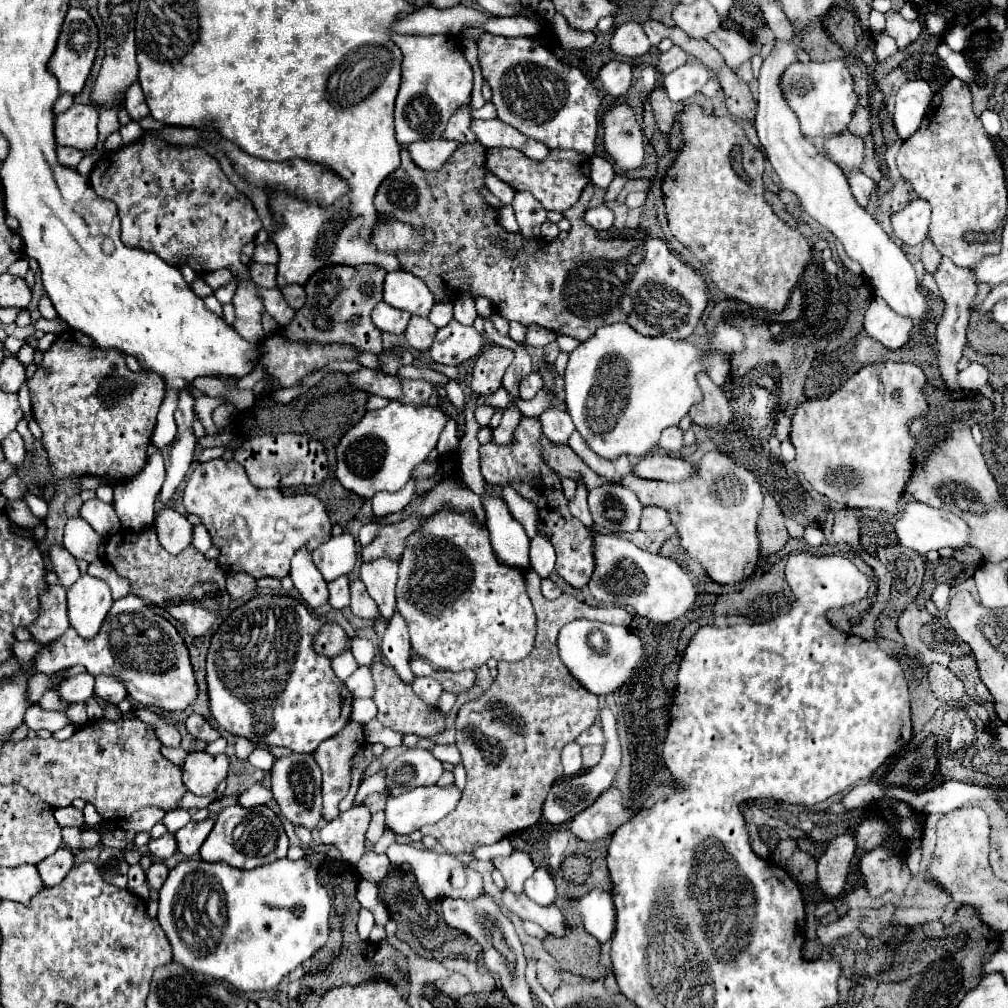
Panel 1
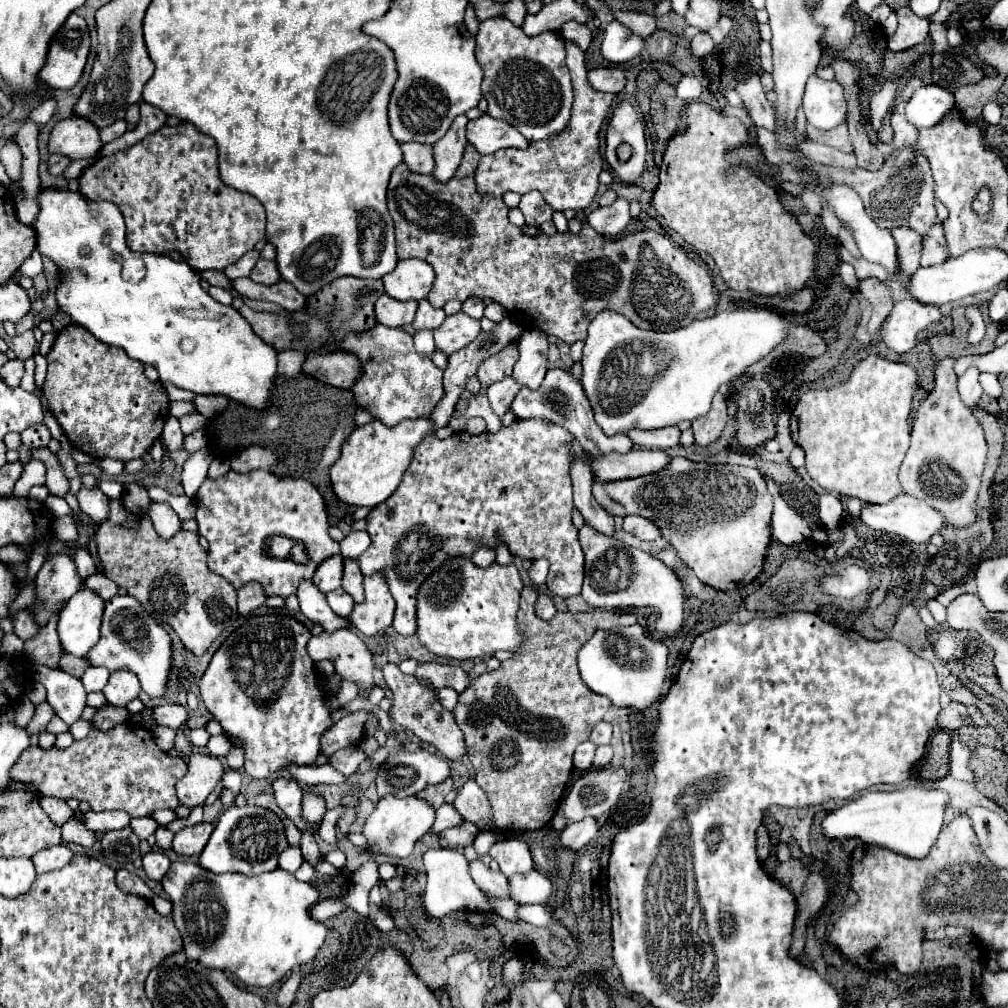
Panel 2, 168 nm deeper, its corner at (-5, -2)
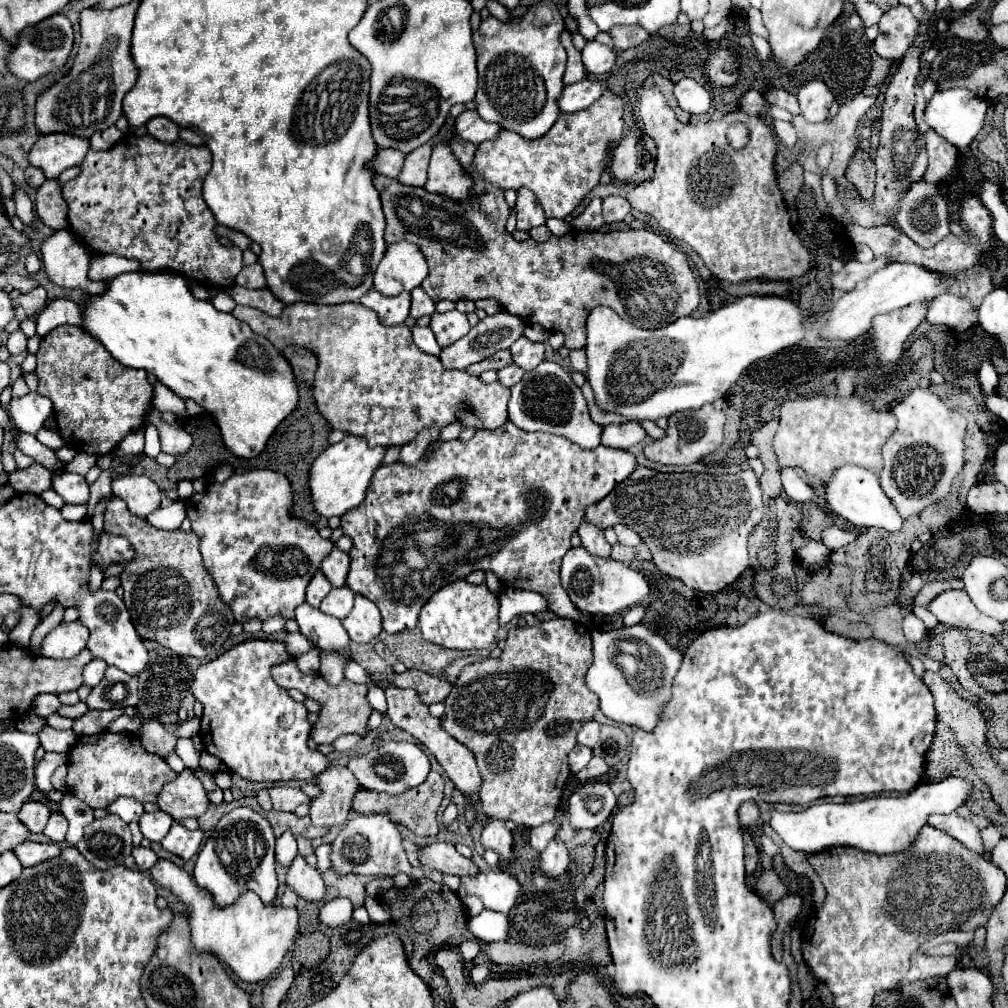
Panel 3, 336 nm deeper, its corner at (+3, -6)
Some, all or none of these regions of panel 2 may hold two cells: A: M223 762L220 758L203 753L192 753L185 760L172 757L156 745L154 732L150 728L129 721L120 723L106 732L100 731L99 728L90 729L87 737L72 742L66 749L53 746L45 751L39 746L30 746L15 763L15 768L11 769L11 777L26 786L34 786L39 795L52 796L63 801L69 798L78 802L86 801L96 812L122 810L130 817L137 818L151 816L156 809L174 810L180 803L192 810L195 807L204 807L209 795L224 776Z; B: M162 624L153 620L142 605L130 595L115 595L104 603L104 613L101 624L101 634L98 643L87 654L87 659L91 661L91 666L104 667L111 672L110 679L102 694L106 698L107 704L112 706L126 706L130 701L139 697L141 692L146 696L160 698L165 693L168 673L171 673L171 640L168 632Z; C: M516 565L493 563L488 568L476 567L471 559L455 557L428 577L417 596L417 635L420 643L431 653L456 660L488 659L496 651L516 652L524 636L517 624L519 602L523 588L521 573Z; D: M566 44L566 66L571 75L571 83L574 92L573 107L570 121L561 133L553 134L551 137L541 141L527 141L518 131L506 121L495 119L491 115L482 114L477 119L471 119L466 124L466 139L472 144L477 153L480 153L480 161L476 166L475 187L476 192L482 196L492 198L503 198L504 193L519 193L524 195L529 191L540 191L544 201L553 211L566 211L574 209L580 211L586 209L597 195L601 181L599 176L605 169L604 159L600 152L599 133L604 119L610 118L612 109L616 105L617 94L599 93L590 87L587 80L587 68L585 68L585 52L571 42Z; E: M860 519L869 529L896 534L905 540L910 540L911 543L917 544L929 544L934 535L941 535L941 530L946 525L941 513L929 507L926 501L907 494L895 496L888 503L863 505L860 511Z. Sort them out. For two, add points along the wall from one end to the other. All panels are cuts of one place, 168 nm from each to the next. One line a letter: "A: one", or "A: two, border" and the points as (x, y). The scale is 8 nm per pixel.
A: two, border (187, 759), (186, 771), (175, 783), (174, 787), (180, 802)
B: two, border (111, 672), (118, 668), (131, 670), (136, 675), (142, 691)
C: one
D: two, border (529, 142), (523, 148), (500, 148), (490, 154), (483, 154), (481, 156)
E: one

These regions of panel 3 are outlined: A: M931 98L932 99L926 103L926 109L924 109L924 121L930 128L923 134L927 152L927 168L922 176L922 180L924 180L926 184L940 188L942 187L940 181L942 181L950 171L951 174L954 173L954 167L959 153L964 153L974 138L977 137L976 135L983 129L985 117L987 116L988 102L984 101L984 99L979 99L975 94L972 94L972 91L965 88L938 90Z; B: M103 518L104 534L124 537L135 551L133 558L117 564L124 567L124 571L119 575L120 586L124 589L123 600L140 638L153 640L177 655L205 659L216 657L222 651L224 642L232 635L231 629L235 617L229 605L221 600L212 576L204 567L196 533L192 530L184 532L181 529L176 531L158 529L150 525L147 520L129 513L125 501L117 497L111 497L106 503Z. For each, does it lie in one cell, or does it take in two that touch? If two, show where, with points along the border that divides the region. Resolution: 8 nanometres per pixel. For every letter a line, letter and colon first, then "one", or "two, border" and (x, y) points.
A: two, border (930, 128), (951, 142), (958, 153)
B: one

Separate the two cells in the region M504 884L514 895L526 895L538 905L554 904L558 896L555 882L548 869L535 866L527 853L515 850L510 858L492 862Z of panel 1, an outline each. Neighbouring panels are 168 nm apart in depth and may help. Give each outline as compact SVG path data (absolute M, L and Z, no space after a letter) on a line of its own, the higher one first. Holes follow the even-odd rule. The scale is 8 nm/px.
M518 850L510 858L500 858L492 864L501 874L503 883L507 881L504 887L517 896L524 895L524 883L535 874L537 868L527 853Z
M540 865L524 883L524 894L538 905L554 904L558 896L555 882L548 869Z

